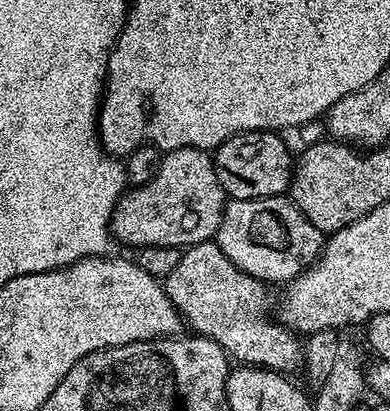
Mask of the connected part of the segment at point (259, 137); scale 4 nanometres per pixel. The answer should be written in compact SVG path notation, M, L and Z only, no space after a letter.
M277 131L238 132L221 146L213 149L214 169L220 178L220 186L232 200L255 200L265 196L283 195L290 187L295 157L281 140Z

